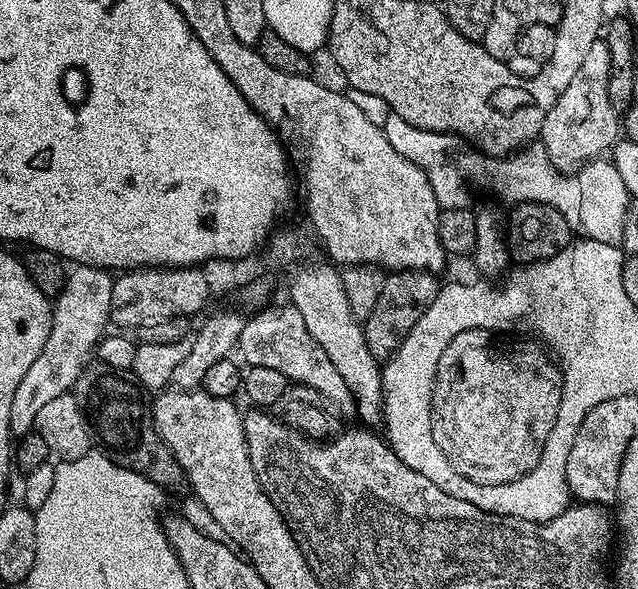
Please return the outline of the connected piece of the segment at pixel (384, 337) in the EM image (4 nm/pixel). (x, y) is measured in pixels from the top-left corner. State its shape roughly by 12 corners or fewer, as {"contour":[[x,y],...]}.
{"contour":[[399,269],[382,281],[362,325],[379,363],[393,357],[428,307],[439,278]]}

